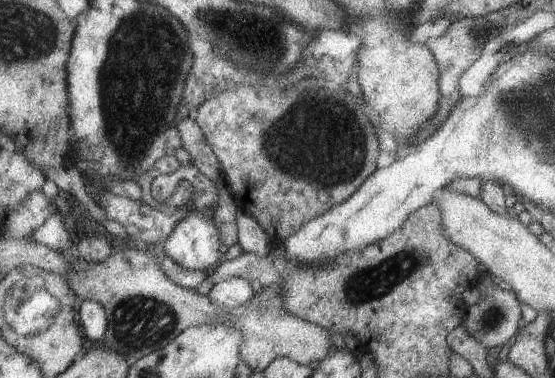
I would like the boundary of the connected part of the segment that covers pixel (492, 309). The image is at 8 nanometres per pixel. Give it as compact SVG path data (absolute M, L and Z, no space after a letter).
M485 272L481 274L479 284L475 286L481 292L481 298L477 304L467 306L467 322L463 322L461 326L467 328L467 332L477 338L483 346L487 346L487 350L491 348L503 348L515 334L521 332L523 326L523 302L519 300L517 292L513 292L511 288L507 288L505 284L501 284L493 274Z

